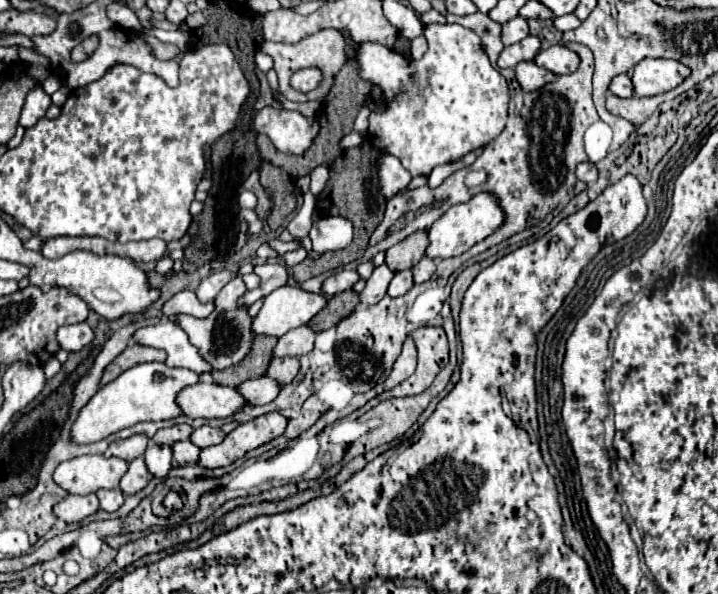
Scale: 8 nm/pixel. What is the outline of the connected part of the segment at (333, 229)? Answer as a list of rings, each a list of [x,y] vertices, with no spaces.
[[[336,216],[336,221],[332,221],[332,217],[326,217],[324,221],[316,221],[310,231],[314,251],[318,253],[344,249],[352,243],[353,236],[352,223],[341,216]]]

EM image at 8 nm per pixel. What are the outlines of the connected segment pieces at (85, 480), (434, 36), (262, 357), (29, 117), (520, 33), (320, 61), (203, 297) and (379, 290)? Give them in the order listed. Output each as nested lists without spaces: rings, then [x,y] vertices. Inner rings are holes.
[[[80,455],[64,461],[54,471],[54,481],[68,493],[88,495],[98,489],[118,489],[128,463],[118,457]]]
[[[426,25],[424,37],[428,39],[428,51],[418,60],[406,58],[392,49],[378,43],[362,43],[356,55],[360,65],[360,77],[376,83],[384,97],[386,109],[380,115],[370,115],[368,139],[376,149],[396,155],[402,165],[416,175],[430,175],[430,171],[442,163],[452,163],[492,143],[504,129],[508,117],[508,83],[506,79],[490,65],[488,55],[484,53],[480,37],[462,25]]]
[[[254,337],[250,353],[238,365],[224,371],[216,371],[216,369],[210,371],[212,381],[218,385],[238,387],[242,381],[262,377],[272,361],[272,349],[276,341],[278,341],[276,337]]]
[[[36,87],[36,89],[28,95],[28,101],[26,101],[24,109],[22,109],[20,125],[22,125],[24,129],[34,127],[34,125],[38,123],[38,119],[42,119],[42,117],[46,115],[46,111],[48,111],[50,105],[52,105],[50,95],[46,95],[46,93],[42,91],[42,87]]]
[[[514,17],[512,21],[502,25],[502,43],[512,45],[522,41],[528,35],[528,23],[522,17]]]
[[[324,29],[312,37],[306,37],[302,39],[300,43],[296,45],[286,45],[286,43],[274,43],[274,41],[264,41],[260,45],[260,51],[270,55],[274,59],[274,69],[278,73],[278,81],[280,81],[280,91],[286,95],[286,99],[290,101],[324,101],[326,95],[330,93],[332,89],[332,83],[334,83],[334,77],[336,73],[342,69],[342,65],[346,63],[346,55],[344,55],[344,39],[342,39],[342,33],[336,31],[336,29]],[[304,67],[318,67],[322,71],[322,81],[320,85],[310,91],[310,93],[300,93],[300,91],[294,91],[290,87],[290,77],[294,75],[294,71],[298,69],[304,69]]]
[[[228,269],[218,271],[218,273],[212,273],[210,277],[202,279],[202,283],[200,283],[196,295],[200,297],[200,301],[212,301],[212,299],[218,295],[218,291],[220,291],[232,277],[236,277],[236,275],[238,275],[238,271],[228,271]]]
[[[386,265],[376,267],[372,271],[370,279],[366,281],[366,287],[360,293],[360,303],[364,303],[364,305],[376,305],[386,295],[386,289],[388,289],[392,277],[394,277],[394,273]]]

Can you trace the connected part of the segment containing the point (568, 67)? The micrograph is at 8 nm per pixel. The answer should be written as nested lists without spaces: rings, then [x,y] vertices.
[[[554,45],[546,51],[540,51],[534,57],[534,63],[556,75],[566,75],[566,73],[574,73],[578,69],[580,57],[576,57],[576,53],[570,51],[566,45]]]

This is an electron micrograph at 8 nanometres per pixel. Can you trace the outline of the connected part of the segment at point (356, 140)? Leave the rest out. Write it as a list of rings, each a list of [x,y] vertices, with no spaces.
[[[350,131],[344,139],[342,139],[342,143],[340,143],[344,149],[348,149],[348,147],[364,147],[364,135],[360,135],[360,133],[356,133],[356,131]]]

